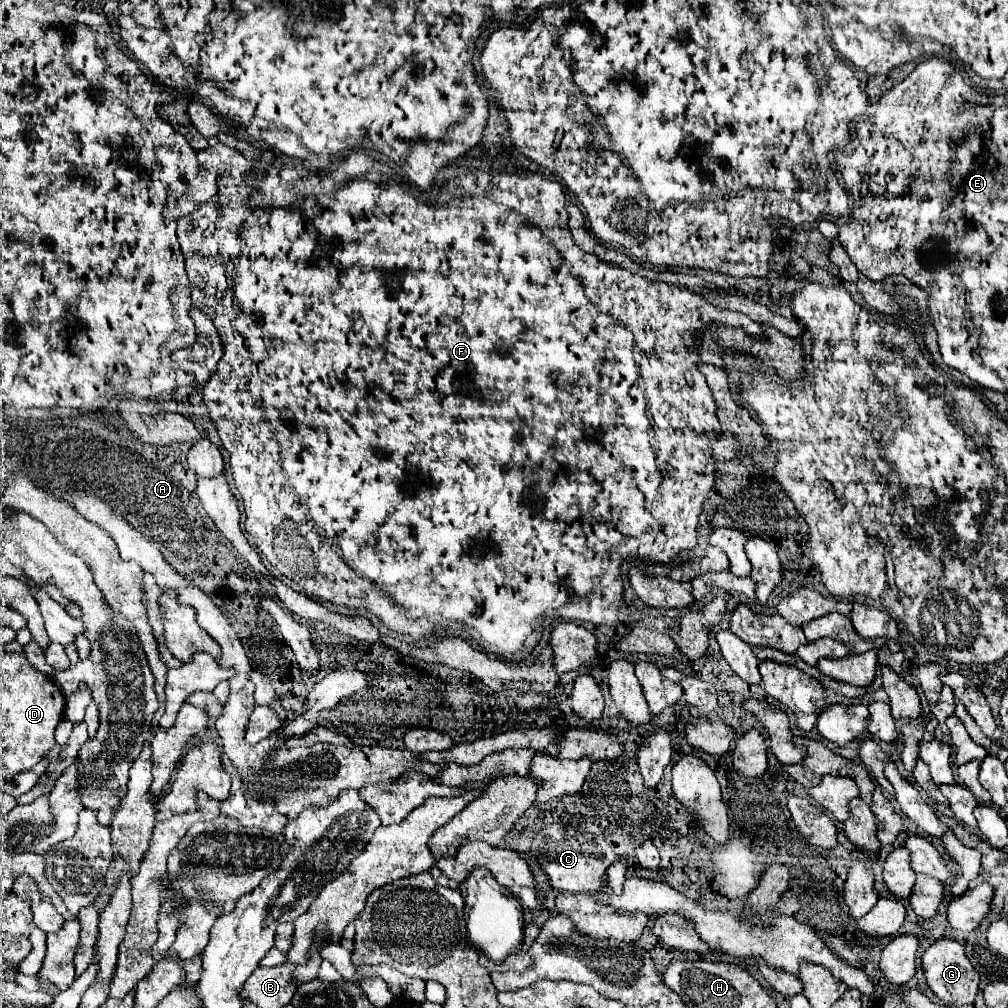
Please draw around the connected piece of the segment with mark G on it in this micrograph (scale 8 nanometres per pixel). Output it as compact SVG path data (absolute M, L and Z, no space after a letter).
M938 939L934 941L926 953L922 955L922 969L924 969L924 977L928 987L934 991L934 995L948 1007L964 1007L964 1005L972 1005L972 1001L976 999L978 993L978 985L980 985L980 975L974 969L974 965L968 961L964 947L954 941L954 939Z

